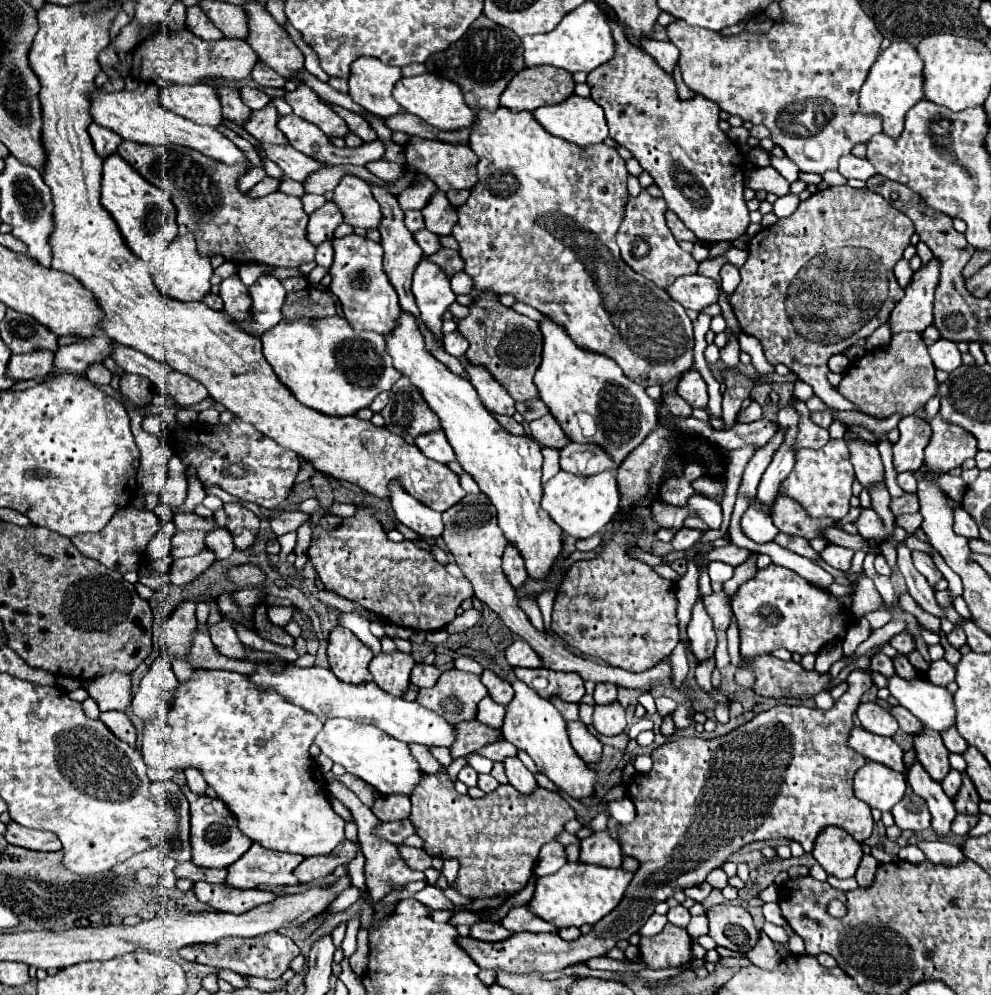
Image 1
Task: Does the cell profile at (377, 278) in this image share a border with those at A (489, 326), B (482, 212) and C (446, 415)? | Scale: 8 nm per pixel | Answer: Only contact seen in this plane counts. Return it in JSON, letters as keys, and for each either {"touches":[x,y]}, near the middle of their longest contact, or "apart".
{"A":"apart","B":"apart","C":{"touches":[396,325]}}

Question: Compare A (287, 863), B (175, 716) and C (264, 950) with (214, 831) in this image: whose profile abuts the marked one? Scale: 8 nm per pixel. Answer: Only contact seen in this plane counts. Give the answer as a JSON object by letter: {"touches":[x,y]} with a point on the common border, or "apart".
{"A":{"touches":[241,856]},"B":{"touches":[234,820]},"C":"apart"}

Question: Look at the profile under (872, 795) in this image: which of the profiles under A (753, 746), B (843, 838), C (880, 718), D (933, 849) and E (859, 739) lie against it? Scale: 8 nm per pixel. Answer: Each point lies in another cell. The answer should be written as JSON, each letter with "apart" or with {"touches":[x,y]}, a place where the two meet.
{"A":{"touches":[853,788]},"B":"apart","C":"apart","D":"apart","E":{"touches":[886,766]}}

